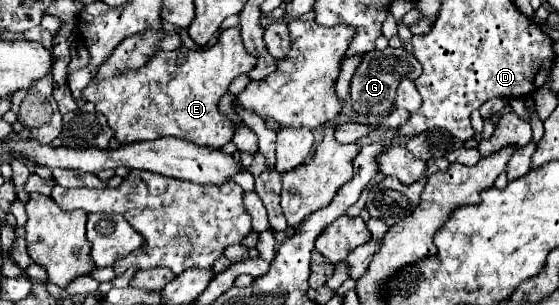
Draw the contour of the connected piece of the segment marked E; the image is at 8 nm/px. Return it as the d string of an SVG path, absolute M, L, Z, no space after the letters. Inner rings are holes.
M227 28L221 32L219 36L219 42L211 48L211 50L205 50L205 52L195 52L195 50L187 50L187 48L179 48L179 50L173 50L173 52L157 52L149 58L149 62L137 70L129 70L129 72L123 72L123 74L117 74L113 78L107 78L107 80L91 80L89 86L83 90L83 100L87 102L93 102L97 106L97 110L107 118L109 126L115 130L115 138L121 142L121 144L129 144L129 142L137 142L137 140L157 140L157 138L163 138L163 136L175 136L175 138L183 138L183 140L189 140L189 142L195 142L199 146L211 146L211 148L221 148L223 144L227 144L231 138L233 138L233 122L223 116L219 112L219 100L225 96L229 84L241 76L241 74L247 74L253 66L255 66L257 58L251 56L245 46L243 46L243 40L241 40L241 34L239 34L239 28Z

